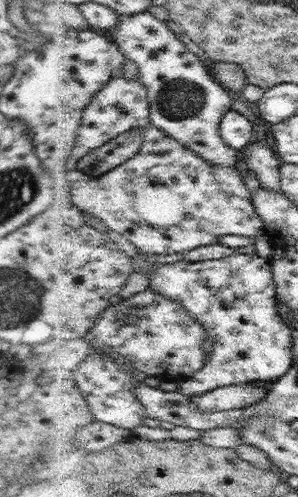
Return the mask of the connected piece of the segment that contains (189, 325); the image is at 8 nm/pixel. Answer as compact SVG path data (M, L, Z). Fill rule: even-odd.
M149 288L109 307L81 346L108 347L110 351L117 351L119 356L125 355L138 370L153 376L156 381L170 380L181 384L206 367L203 346L207 339L209 332L205 325L193 317L183 303Z

